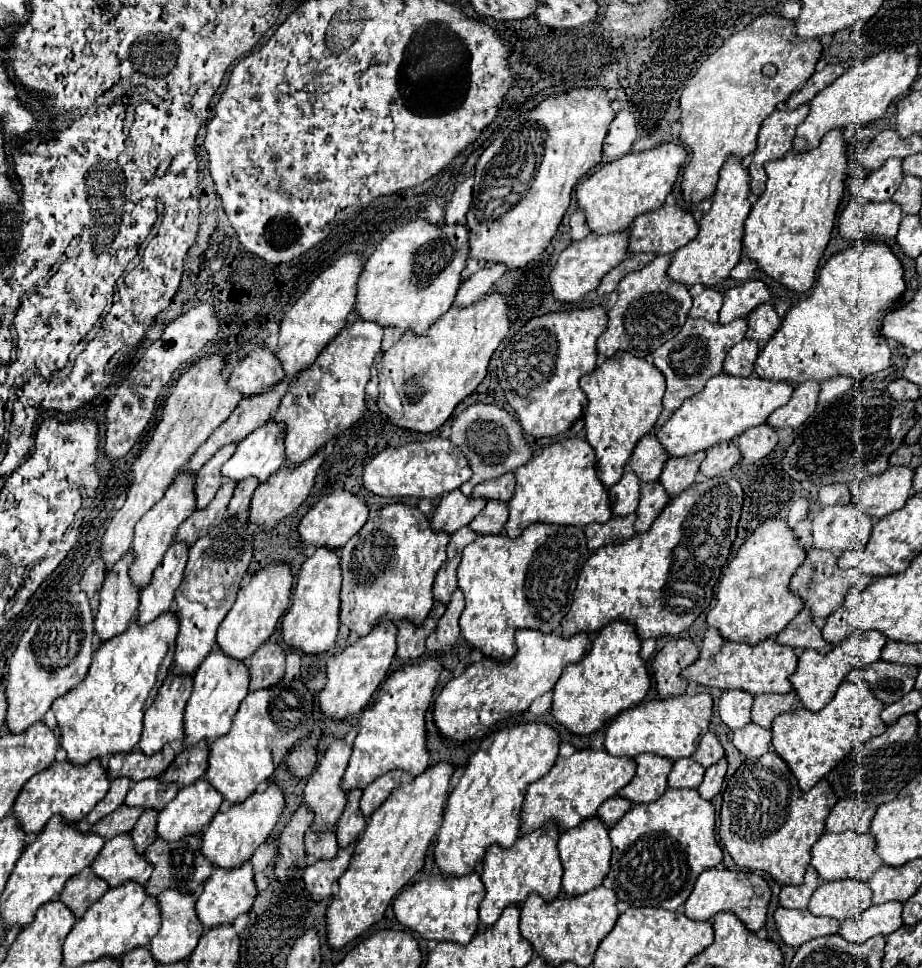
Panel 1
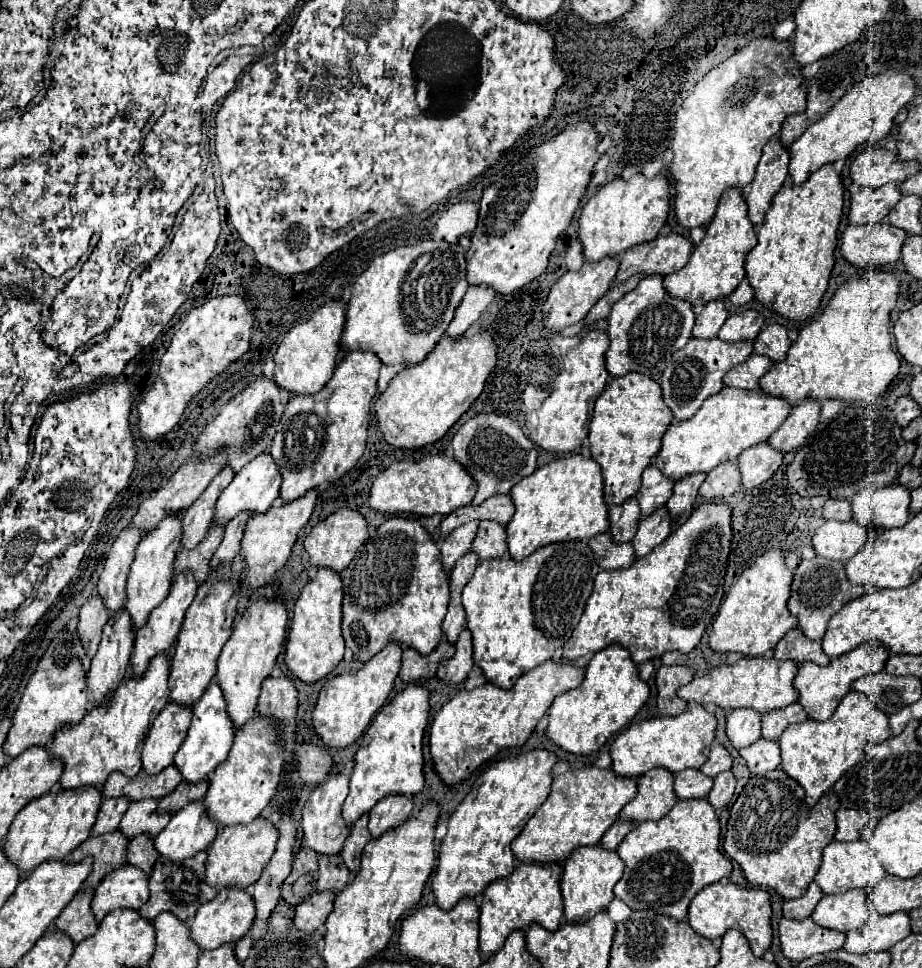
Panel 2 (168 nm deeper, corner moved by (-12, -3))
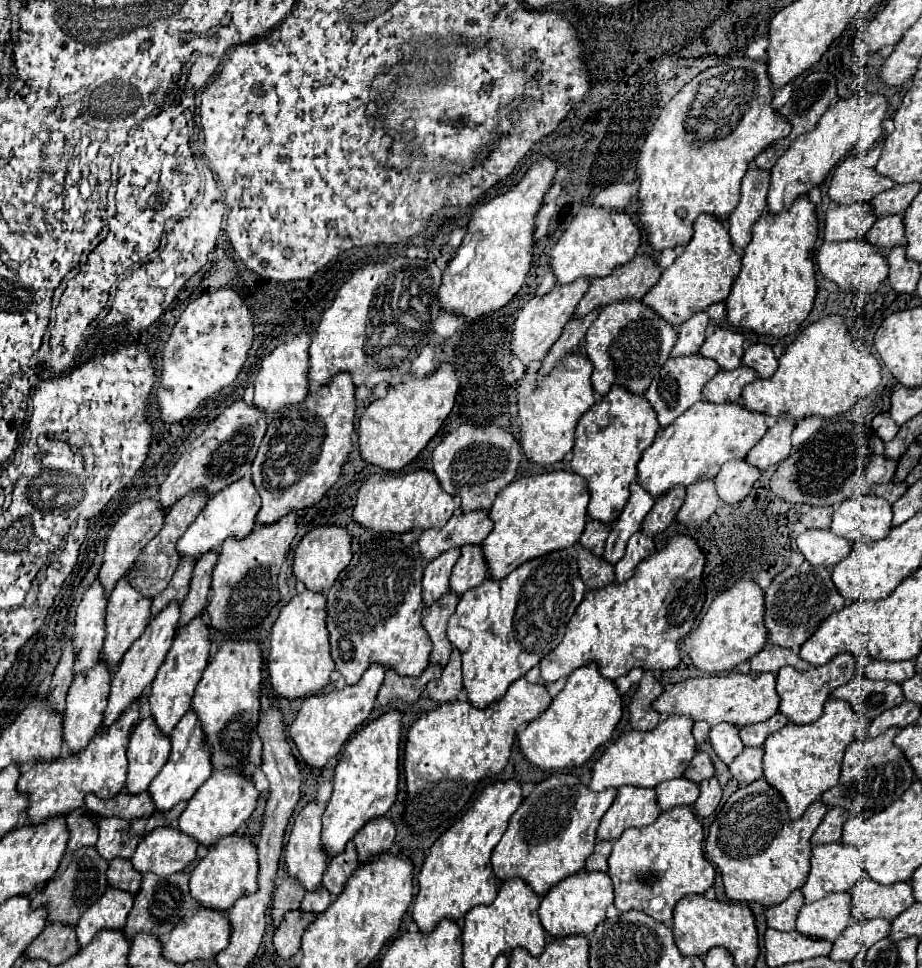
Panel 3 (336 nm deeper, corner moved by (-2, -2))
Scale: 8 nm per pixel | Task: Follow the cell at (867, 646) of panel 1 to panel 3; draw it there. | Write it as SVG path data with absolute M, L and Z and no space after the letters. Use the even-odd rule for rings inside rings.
M840 653L834 659L830 659L826 665L812 667L808 671L794 671L792 667L782 667L776 679L776 693L780 697L778 711L796 725L814 723L822 715L822 707L830 697L830 691L848 683L854 677L854 667L856 667L856 657L852 657L850 653Z

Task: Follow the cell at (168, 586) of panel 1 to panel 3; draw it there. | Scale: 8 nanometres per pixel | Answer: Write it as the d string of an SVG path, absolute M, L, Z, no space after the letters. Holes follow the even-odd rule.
M170 603L170 607L166 611L162 611L162 615L158 615L154 621L148 623L148 627L142 633L142 637L138 639L138 643L134 643L134 647L130 647L130 651L126 651L126 659L122 659L122 667L120 667L118 675L114 675L114 679L112 679L112 691L108 697L108 707L104 711L104 721L102 721L100 729L110 727L152 685L160 665L164 663L166 653L170 651L170 645L172 645L172 639L176 633L178 617L180 617L180 605Z

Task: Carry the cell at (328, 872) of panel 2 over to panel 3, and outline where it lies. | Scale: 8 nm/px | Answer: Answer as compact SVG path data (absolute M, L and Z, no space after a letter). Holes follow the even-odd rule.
M320 887L318 891L310 893L310 895L304 895L304 901L300 905L300 911L304 913L322 913L328 909L328 905L332 903L332 897L330 893L326 891L326 887Z

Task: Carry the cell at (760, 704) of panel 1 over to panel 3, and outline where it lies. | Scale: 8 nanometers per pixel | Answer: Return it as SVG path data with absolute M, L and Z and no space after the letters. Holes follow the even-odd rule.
M778 711L776 715L772 715L768 721L762 721L762 723L754 723L750 727L744 727L740 731L740 737L742 737L742 743L744 747L762 747L766 737L780 731L784 725L788 723L788 719Z

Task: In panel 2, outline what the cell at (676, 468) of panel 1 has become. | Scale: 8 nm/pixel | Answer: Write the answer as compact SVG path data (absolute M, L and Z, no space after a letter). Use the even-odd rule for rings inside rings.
M696 472L692 476L684 476L674 482L674 494L666 502L666 508L672 518L678 518L682 512L690 512L698 500L698 488L704 482L706 474Z

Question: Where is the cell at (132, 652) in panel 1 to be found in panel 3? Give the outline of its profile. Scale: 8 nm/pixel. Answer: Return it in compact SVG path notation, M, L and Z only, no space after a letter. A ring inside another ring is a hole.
M134 703L120 719L108 727L106 731L98 731L96 737L90 741L86 751L78 755L68 755L64 759L56 759L54 763L36 763L28 771L24 771L18 779L16 789L28 795L28 823L38 825L52 817L66 817L68 813L84 807L84 797L94 793L98 799L112 799L116 793L122 791L126 781L126 749L130 741L130 733L138 723L138 709L140 703Z

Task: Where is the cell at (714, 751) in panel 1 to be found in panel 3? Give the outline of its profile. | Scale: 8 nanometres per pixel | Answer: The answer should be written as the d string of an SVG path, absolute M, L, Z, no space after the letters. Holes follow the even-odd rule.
M698 751L694 755L694 759L690 761L688 769L684 771L684 777L694 781L694 783L700 783L704 779L710 779L714 775L714 767L712 767L712 761L710 757L704 753L704 751Z

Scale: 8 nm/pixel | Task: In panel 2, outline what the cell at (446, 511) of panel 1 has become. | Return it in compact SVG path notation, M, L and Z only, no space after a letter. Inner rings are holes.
M472 520L468 524L462 524L462 526L454 528L444 538L444 542L440 542L442 564L444 564L444 568L448 568L448 572L452 570L452 564L456 564L456 560L472 546L476 530L478 530L478 520Z

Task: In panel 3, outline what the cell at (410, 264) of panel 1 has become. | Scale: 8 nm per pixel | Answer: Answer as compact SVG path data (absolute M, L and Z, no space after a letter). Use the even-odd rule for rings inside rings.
M398 257L392 263L366 265L348 279L328 311L324 311L316 335L310 343L310 367L308 381L314 385L328 385L336 373L350 373L356 387L374 389L380 383L390 383L394 377L408 373L412 361L418 357L420 349L428 345L432 337L432 323L440 315L438 311L438 287L442 279L442 269L430 261L410 261Z

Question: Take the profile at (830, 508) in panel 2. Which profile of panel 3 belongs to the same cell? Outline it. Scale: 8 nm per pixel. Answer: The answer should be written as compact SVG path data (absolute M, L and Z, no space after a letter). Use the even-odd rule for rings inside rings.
M812 507L806 515L800 517L800 523L804 523L806 529L828 529L830 517L832 517L830 507Z

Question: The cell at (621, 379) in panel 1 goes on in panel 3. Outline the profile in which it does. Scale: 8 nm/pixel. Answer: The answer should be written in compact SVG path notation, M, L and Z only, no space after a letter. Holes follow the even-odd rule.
M612 387L600 403L592 405L590 411L582 415L576 427L576 443L572 449L574 457L570 465L576 475L586 479L590 491L586 511L590 519L610 525L620 517L630 497L630 483L636 479L636 465L644 449L654 441L658 429L660 427L650 403L646 403L644 397L624 391L622 387Z

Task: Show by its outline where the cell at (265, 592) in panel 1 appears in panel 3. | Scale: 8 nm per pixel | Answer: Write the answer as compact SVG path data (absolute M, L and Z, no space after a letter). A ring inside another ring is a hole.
M226 641L214 659L208 663L192 697L192 711L196 713L206 745L210 747L212 769L238 769L246 779L262 763L262 741L256 725L260 721L260 683L262 683L262 655L258 643Z

